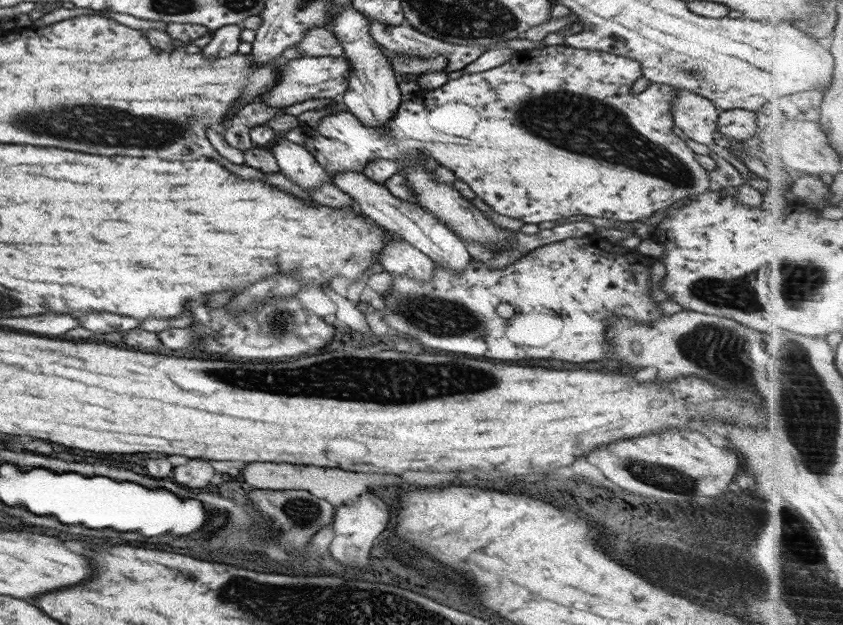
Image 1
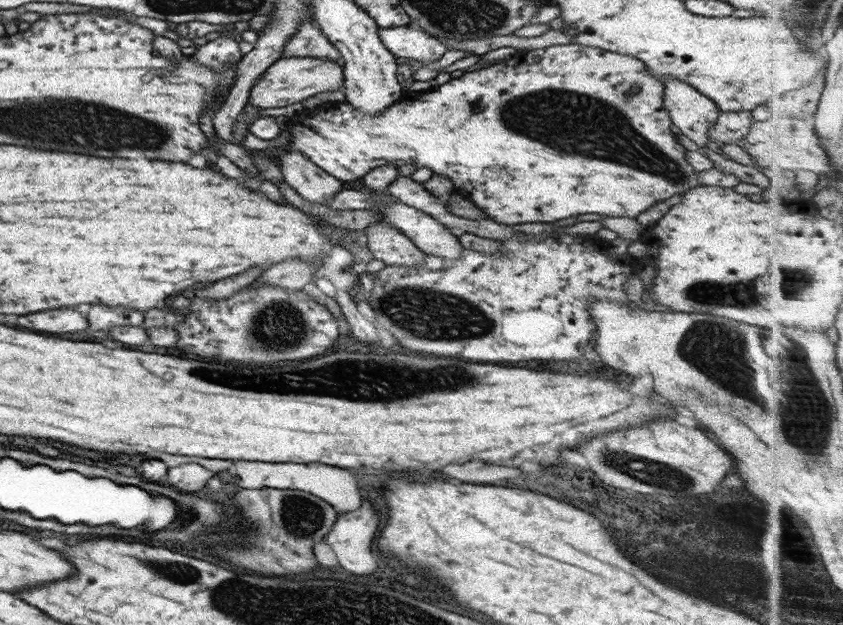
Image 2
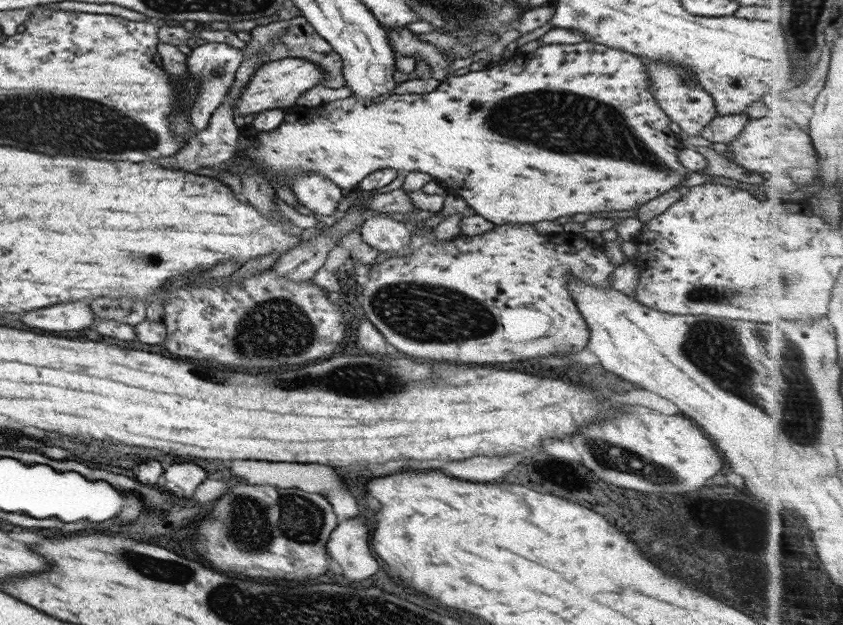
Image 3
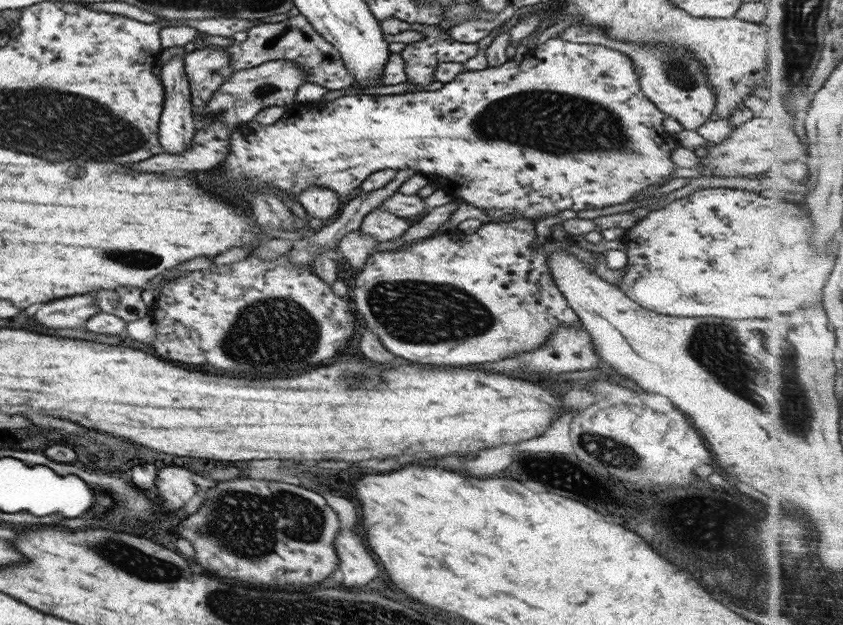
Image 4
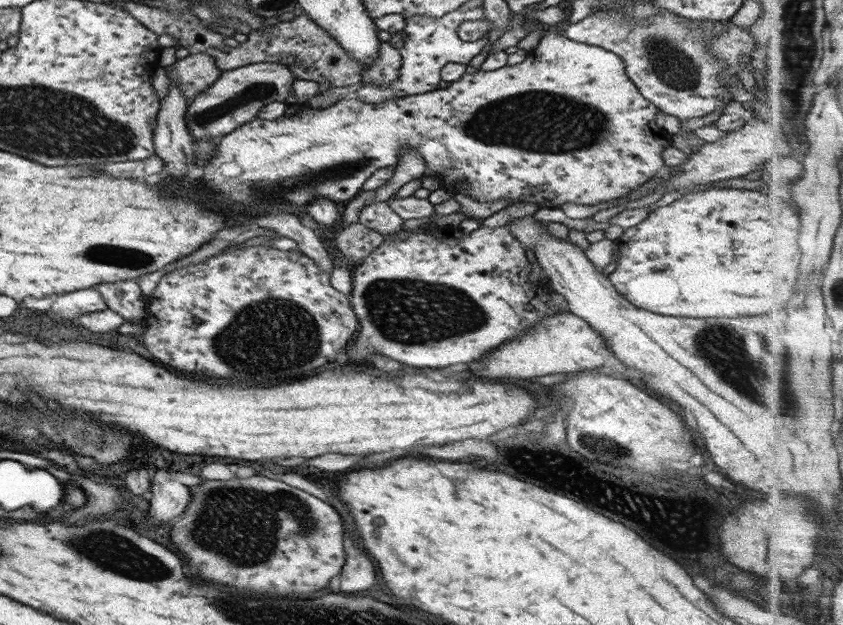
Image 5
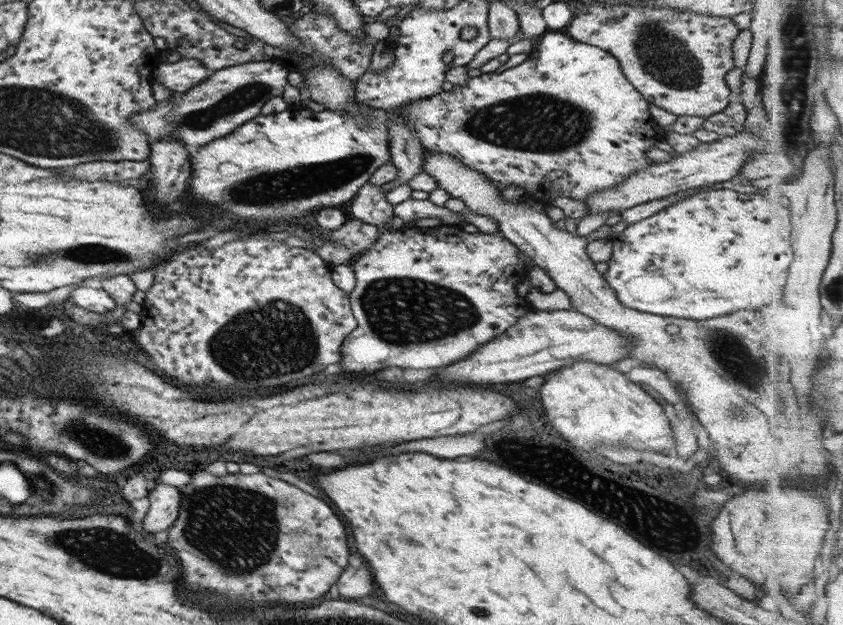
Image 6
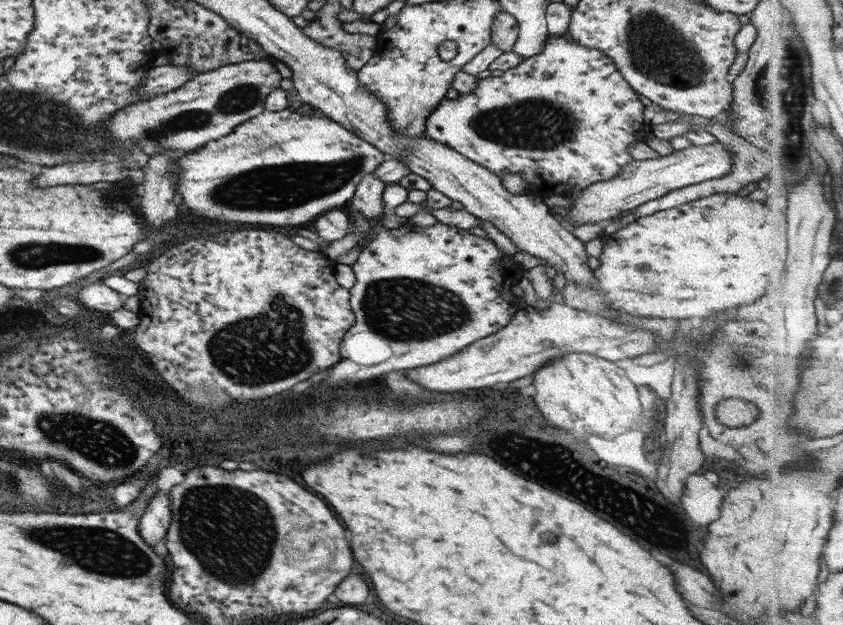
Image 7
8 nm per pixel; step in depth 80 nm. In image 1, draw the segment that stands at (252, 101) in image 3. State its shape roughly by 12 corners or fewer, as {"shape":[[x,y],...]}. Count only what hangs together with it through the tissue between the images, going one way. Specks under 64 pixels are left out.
{"shape":[[345,55],[300,57],[278,66],[257,102],[283,108],[338,100],[350,73]]}

